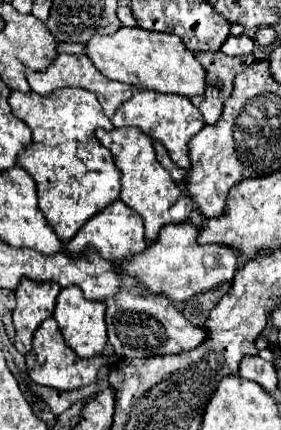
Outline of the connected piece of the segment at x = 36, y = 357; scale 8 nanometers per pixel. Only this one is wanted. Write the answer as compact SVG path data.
M47 318L47 320L37 328L35 338L33 338L33 348L31 348L31 352L25 356L25 360L27 360L27 374L29 374L29 378L31 378L35 384L49 386L49 388L55 388L55 390L77 390L77 388L83 388L83 386L95 382L99 366L110 363L113 357L115 357L115 355L111 357L99 355L89 358L89 360L79 358L77 354L73 354L73 352L69 350L69 346L67 346L65 340L61 338L61 332L59 332L55 320L53 320L53 318Z

